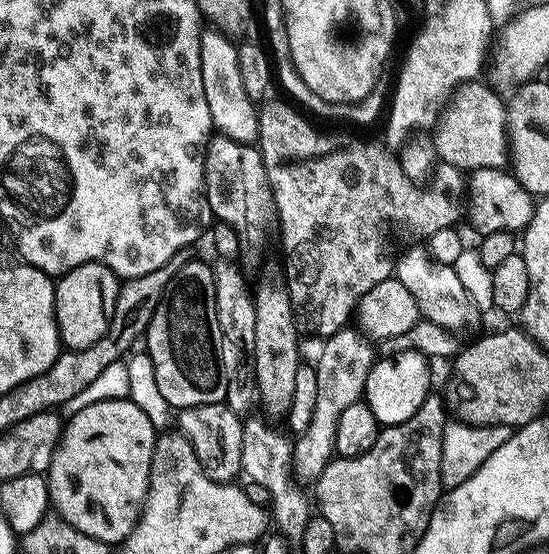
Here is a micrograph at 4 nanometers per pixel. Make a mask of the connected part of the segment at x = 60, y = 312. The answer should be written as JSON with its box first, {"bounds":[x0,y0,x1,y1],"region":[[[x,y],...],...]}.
{"bounds":[55,261,120,350],"region":[[[99,261],[73,267],[55,281],[55,322],[59,328],[60,342],[68,350],[88,349],[101,339],[101,335],[107,333],[120,284],[116,273]]]}

